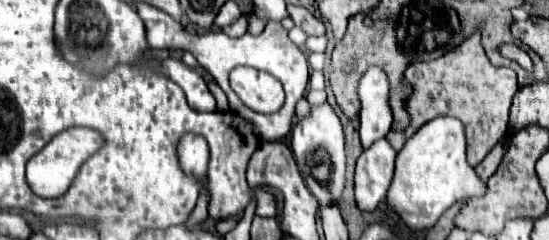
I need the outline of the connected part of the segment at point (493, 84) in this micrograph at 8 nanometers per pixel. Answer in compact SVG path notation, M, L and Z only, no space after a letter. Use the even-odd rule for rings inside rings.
M480 31L472 33L458 47L444 53L442 57L428 63L412 63L404 71L404 79L412 85L412 95L406 101L410 115L410 125L402 133L388 133L388 143L400 151L404 141L414 135L414 131L434 117L450 115L464 123L466 133L466 155L472 167L480 165L486 153L496 145L496 141L506 135L508 113L512 97L518 91L516 73L508 67L494 67L480 43Z

